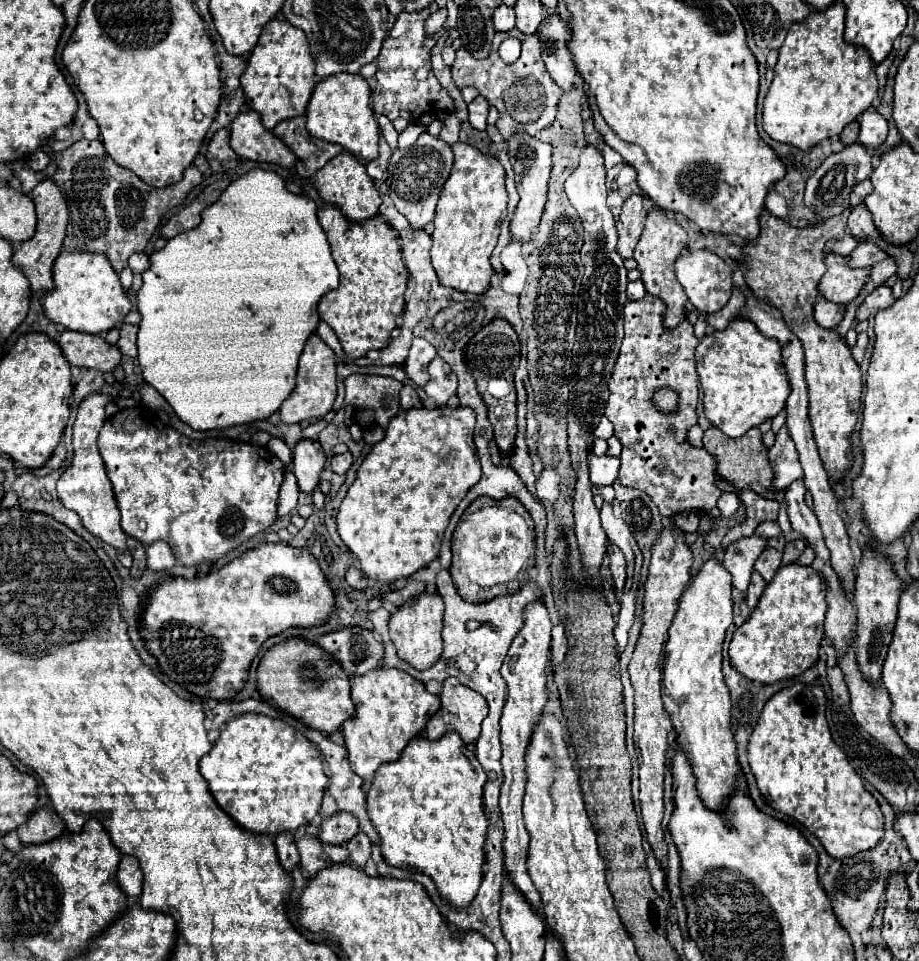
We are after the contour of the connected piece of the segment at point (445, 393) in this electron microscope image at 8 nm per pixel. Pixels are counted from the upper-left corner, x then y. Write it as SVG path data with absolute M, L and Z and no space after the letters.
M435 357L429 365L429 383L423 387L423 391L427 393L427 397L431 397L439 407L447 403L447 399L451 395L455 395L457 391L457 377L453 373L453 369L441 359Z

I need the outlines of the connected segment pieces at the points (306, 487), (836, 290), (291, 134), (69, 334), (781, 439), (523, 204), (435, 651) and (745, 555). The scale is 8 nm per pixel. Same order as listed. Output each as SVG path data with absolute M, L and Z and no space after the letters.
M303 439L293 449L293 463L295 463L295 477L299 483L299 489L307 495L313 495L313 491L319 485L321 471L325 465L325 453L317 441Z
M829 253L825 261L829 267L825 277L819 281L819 293L831 303L847 305L857 297L869 277L869 269L851 269L847 267L847 259L835 253Z
M295 117L279 123L273 133L297 155L295 171L301 179L315 175L331 157L339 155L343 149L311 137L305 129L305 117Z
M63 331L59 337L59 347L65 359L83 369L115 371L121 363L121 353L117 345L111 345L101 335L85 335L79 331Z
M781 427L775 439L775 445L769 449L769 463L773 469L773 489L785 491L793 481L803 479L803 469L793 439L789 437L787 427Z
M515 133L507 139L507 151L509 151L509 159L515 171L515 183L517 183L517 191L519 191L519 205L515 209L515 215L511 217L511 233L515 239L519 241L529 241L533 231L539 225L539 217L543 213L543 205L547 201L547 177L549 177L549 169L551 169L551 145L543 143L527 133Z
M421 593L415 599L407 601L405 605L399 607L399 611L395 615L391 615L389 621L389 633L391 639L395 643L397 655L407 661L409 665L413 665L415 669L429 669L431 665L437 663L437 659L443 653L443 639L441 639L441 627L443 627L443 599L433 593Z
M743 537L733 541L723 555L723 567L731 573L733 577L733 587L735 589L747 589L751 573L753 573L753 563L761 555L761 551L767 547L765 537Z

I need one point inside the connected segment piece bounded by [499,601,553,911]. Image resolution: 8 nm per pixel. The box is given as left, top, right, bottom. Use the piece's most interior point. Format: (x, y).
(524, 667)

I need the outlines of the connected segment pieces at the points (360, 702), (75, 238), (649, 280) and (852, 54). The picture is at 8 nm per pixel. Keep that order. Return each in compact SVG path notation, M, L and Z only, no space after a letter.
M379 667L363 677L353 677L351 683L351 697L357 705L357 713L353 719L345 721L341 731L353 771L371 783L381 763L395 761L403 747L425 731L427 721L441 709L441 699L431 695L421 681L399 669Z
M81 139L61 153L57 161L57 171L53 177L59 177L65 183L59 183L65 201L69 207L69 227L65 237L67 251L91 251L105 253L113 269L119 273L127 267L127 259L133 253L145 249L149 237L157 229L161 217L173 207L181 205L183 199L201 183L201 173L191 165L183 179L165 189L155 189L143 183L129 169L119 167L107 153L99 139L87 141Z
M655 209L647 215L647 221L645 221L645 229L641 233L641 239L635 247L635 253L633 253L633 259L637 261L637 269L641 271L641 281L647 289L647 293L651 295L657 295L663 303L665 303L665 313L663 313L663 325L665 329L675 329L683 317L685 317L685 303L687 303L687 295L683 293L679 281L675 279L675 273L673 273L673 263L677 261L677 257L681 255L681 251L687 249L687 231L677 225L675 219L669 219L665 217L663 211Z
M841 3L831 5L827 11L813 13L807 21L791 25L783 47L779 49L779 61L775 65L775 77L763 103L763 129L779 143L793 145L809 151L825 139L841 135L841 131L855 121L865 109L869 109L877 97L877 77L869 53L861 47L843 41L845 7Z

